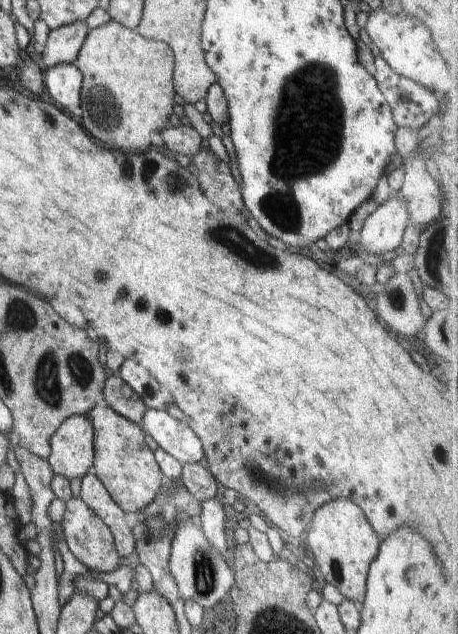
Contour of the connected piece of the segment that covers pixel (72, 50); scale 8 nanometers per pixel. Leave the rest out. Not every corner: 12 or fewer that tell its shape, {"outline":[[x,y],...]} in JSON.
{"outline":[[85,20],[51,29],[43,64],[74,63],[90,28]]}

